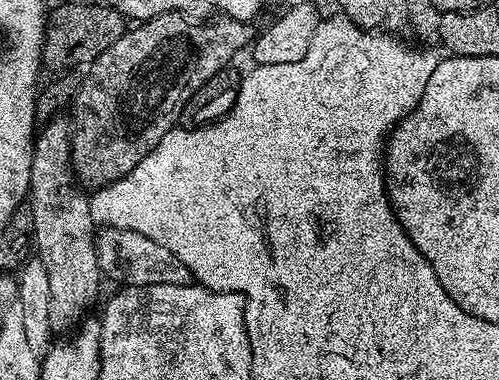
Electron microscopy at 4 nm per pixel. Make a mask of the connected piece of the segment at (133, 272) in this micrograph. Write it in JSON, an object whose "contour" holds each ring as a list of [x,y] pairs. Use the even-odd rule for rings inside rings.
{"contour":[[[102,227],[94,236],[96,257],[100,261],[100,269],[107,280],[123,287],[143,287],[144,285],[180,285],[189,284],[190,271],[164,245],[156,245],[152,237],[144,237],[144,233],[125,231],[119,227]]]}

